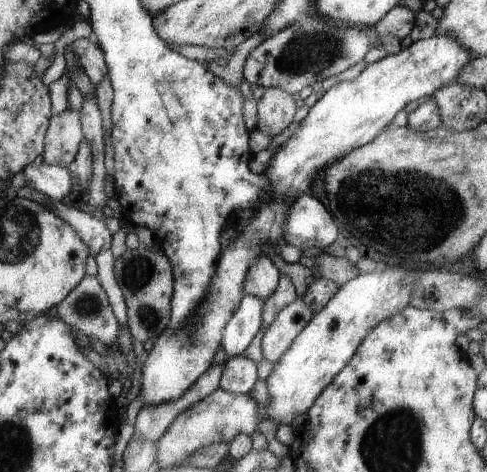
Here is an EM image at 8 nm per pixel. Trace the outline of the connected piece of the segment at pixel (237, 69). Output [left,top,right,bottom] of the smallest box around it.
[207,31,269,86]

